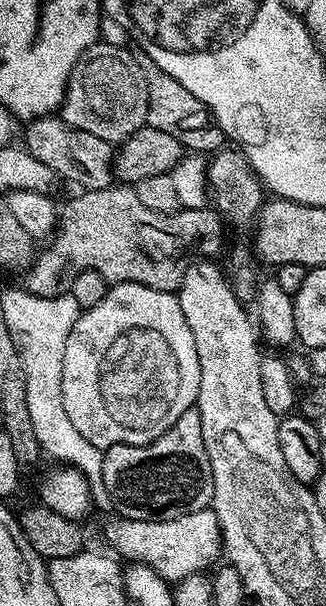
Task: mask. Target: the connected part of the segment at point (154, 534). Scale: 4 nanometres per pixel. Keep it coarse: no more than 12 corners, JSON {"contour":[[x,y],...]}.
{"contour":[[212,509],[159,521],[112,518],[118,556],[170,585],[222,558]]}

